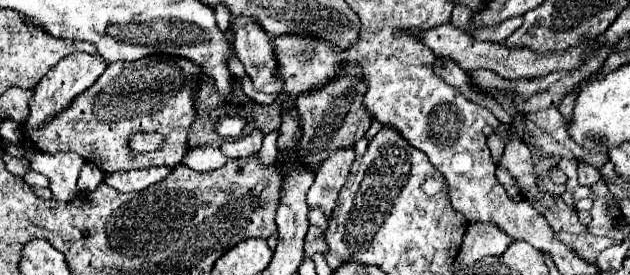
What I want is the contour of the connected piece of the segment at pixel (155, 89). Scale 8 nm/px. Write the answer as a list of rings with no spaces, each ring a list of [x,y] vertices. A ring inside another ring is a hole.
[[[150,55],[140,61],[118,61],[106,67],[106,71],[100,75],[100,79],[64,111],[64,115],[58,115],[56,121],[48,123],[48,127],[42,127],[40,131],[28,131],[28,127],[22,127],[24,139],[32,141],[40,151],[44,153],[58,153],[58,151],[74,151],[82,155],[86,161],[98,165],[104,173],[114,171],[130,171],[130,169],[144,169],[154,165],[170,165],[176,167],[182,157],[188,151],[188,133],[190,125],[196,119],[196,105],[194,105],[194,93],[200,85],[202,69],[184,57],[168,57],[168,55]],[[134,133],[160,133],[164,135],[164,143],[158,151],[152,153],[138,153],[130,147],[130,137]]]

